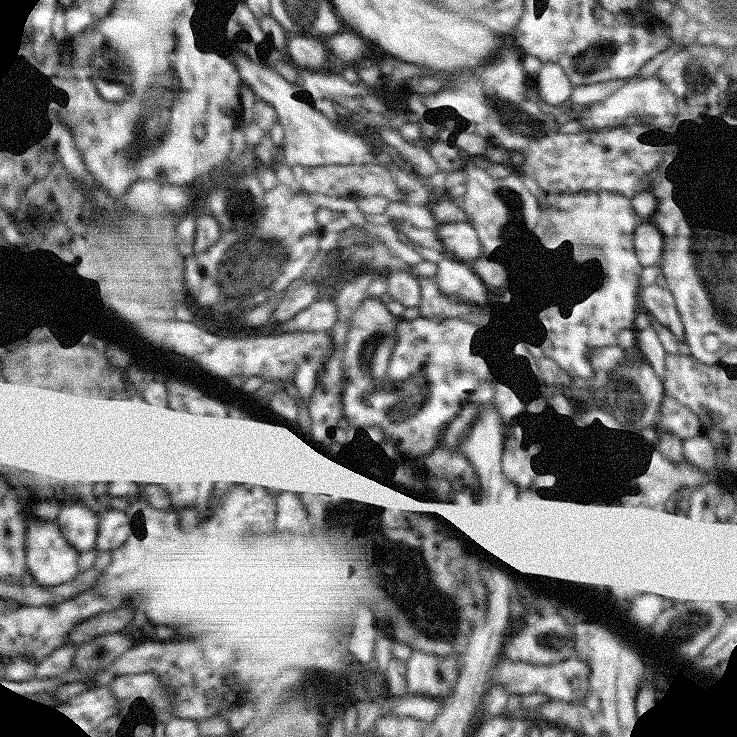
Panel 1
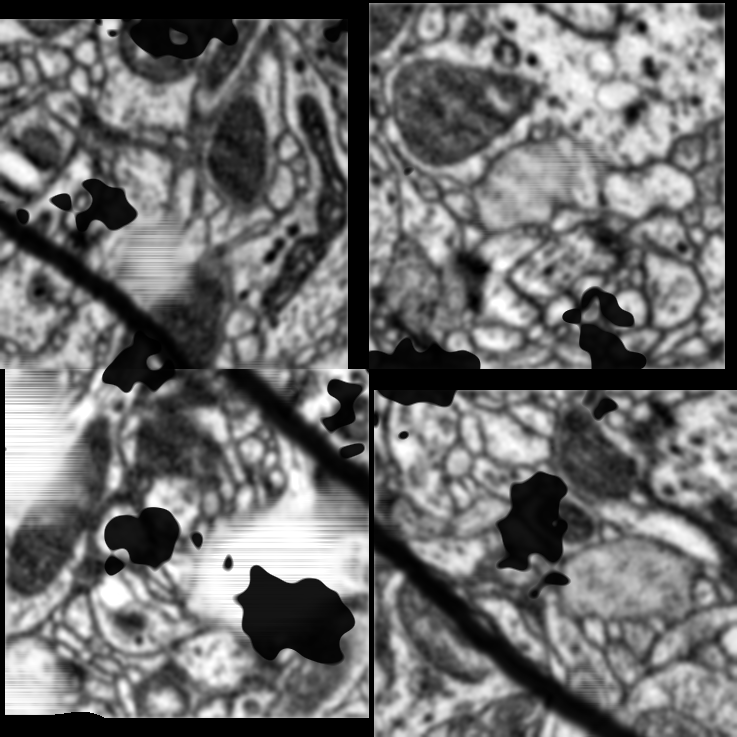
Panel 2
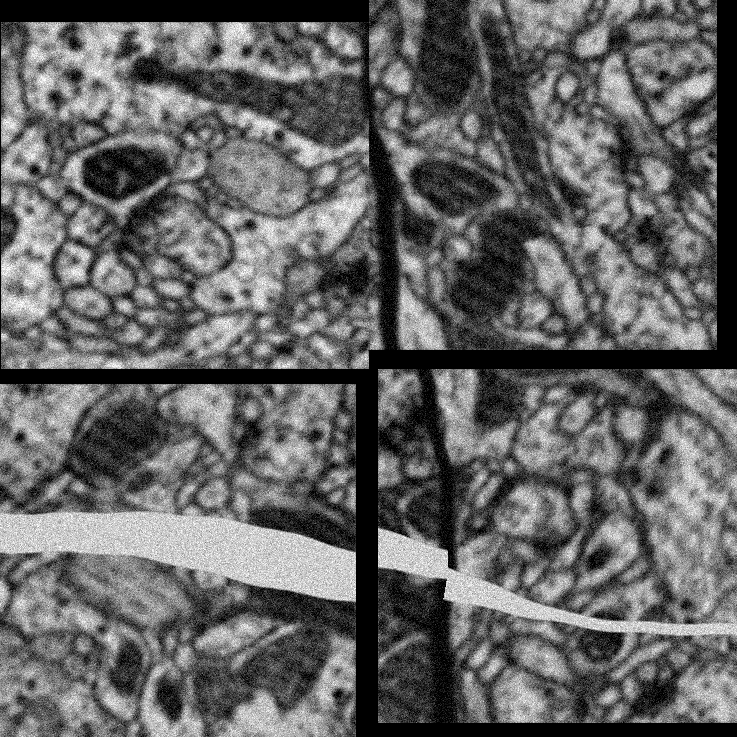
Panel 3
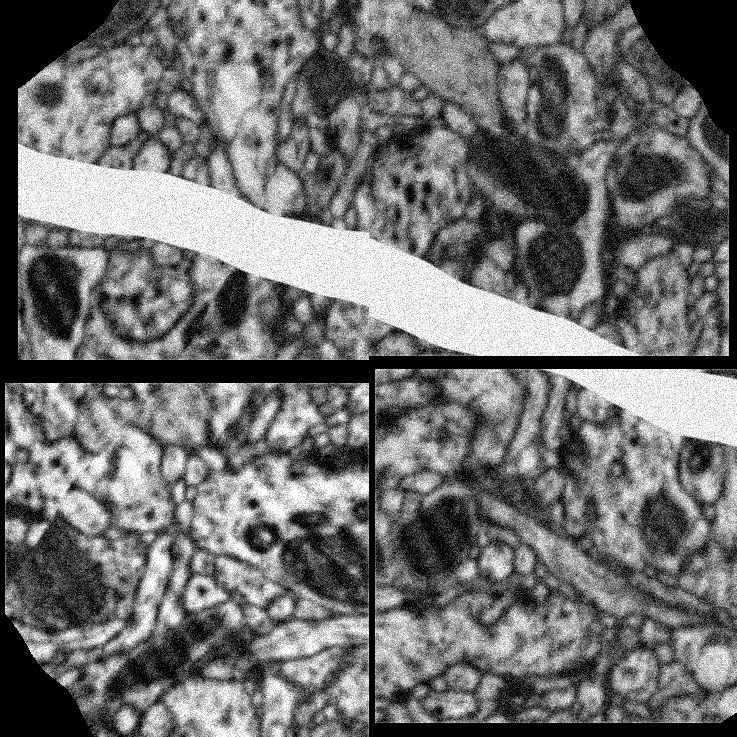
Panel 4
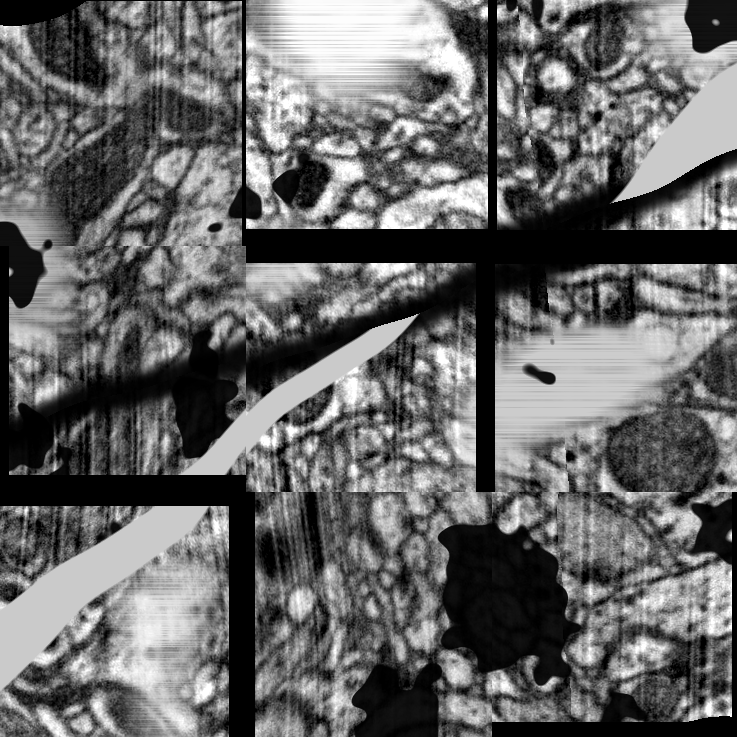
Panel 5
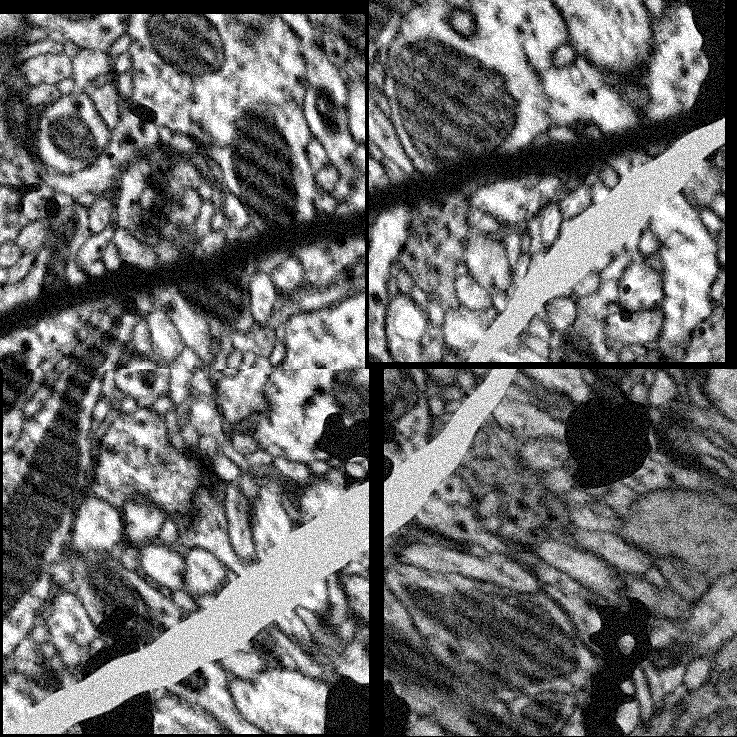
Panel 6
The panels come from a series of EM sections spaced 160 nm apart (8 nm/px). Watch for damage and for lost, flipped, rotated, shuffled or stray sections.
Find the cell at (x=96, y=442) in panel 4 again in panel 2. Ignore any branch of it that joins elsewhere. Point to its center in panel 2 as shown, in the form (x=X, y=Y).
(x=525, y=186)

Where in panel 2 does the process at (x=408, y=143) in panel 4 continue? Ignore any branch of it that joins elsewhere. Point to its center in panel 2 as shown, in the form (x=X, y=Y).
(x=422, y=428)

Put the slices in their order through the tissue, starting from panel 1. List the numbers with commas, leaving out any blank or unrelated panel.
1, 5, 6, 2, 3, 4

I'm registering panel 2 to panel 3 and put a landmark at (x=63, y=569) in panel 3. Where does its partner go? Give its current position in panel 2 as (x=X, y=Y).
(x=638, y=576)

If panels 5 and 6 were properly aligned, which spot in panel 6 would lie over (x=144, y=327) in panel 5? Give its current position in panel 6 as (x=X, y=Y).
(x=299, y=612)

